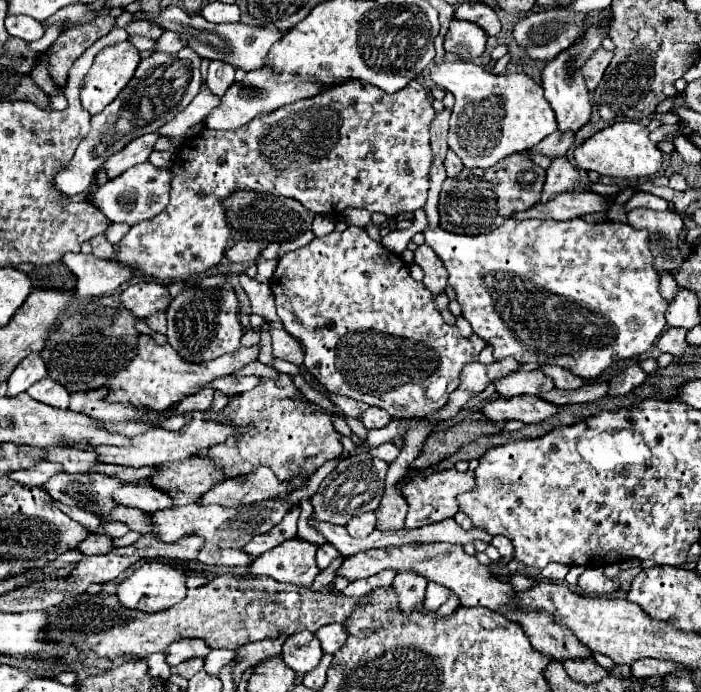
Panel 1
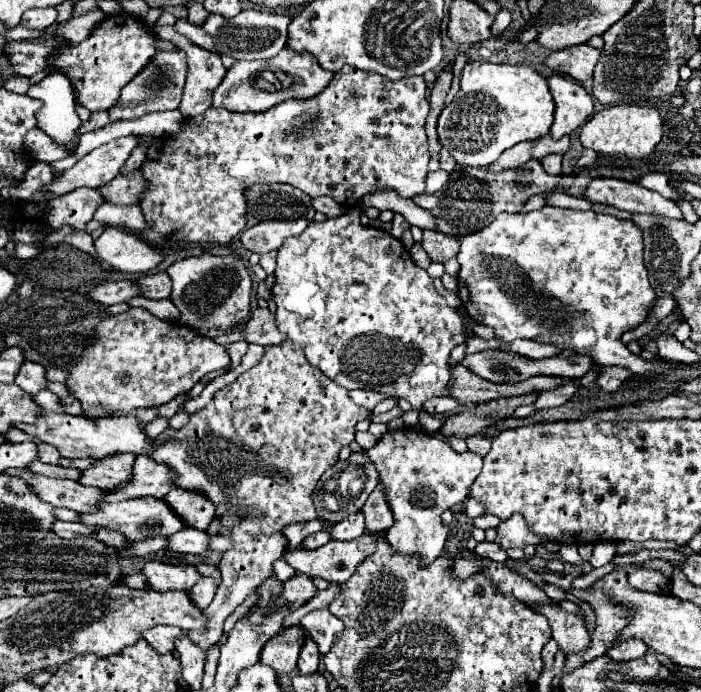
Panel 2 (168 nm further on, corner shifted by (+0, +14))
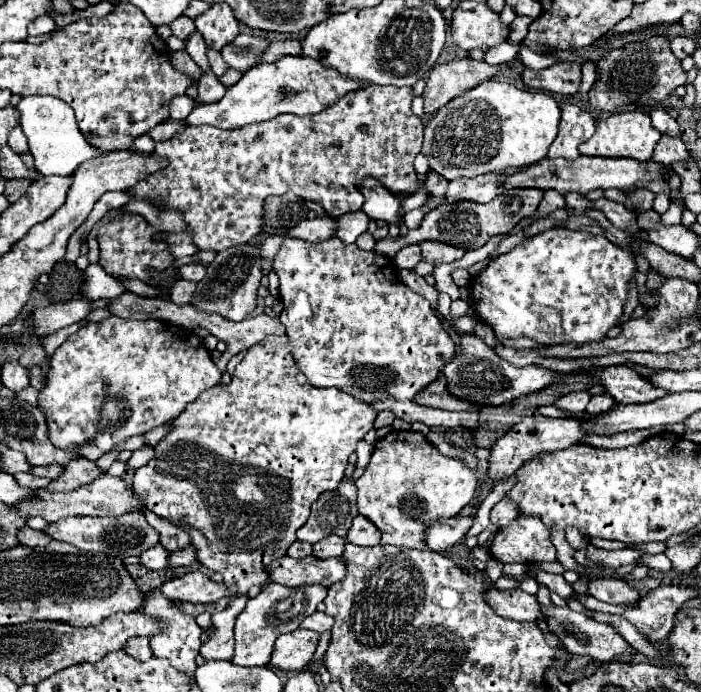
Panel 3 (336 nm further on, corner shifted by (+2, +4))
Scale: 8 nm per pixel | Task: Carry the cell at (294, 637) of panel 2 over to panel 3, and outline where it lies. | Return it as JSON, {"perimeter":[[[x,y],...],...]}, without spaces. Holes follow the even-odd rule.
{"perimeter":[[[296,630],[290,634],[284,634],[276,640],[274,654],[272,654],[272,666],[280,670],[294,670],[300,672],[308,666],[312,660],[316,648],[318,648],[320,636],[312,630]]]}

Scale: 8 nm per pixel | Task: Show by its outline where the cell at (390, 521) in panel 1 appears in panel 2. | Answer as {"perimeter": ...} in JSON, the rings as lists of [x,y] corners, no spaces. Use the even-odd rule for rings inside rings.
{"perimeter":[[[376,486],[376,490],[370,494],[366,504],[362,506],[362,512],[366,516],[366,528],[370,532],[388,530],[388,526],[392,526],[392,512],[388,510],[388,500],[384,498],[382,486]]]}

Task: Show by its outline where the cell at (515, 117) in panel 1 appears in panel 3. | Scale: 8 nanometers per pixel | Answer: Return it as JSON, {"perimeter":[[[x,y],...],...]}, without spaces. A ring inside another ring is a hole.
{"perimeter":[[[486,80],[480,86],[468,90],[466,94],[450,100],[432,116],[432,120],[424,128],[422,154],[428,158],[430,170],[434,170],[446,180],[454,180],[460,176],[474,178],[482,174],[504,172],[508,168],[524,168],[546,158],[548,148],[556,138],[558,122],[560,122],[560,108],[552,98],[552,94],[520,90],[506,82]]]}

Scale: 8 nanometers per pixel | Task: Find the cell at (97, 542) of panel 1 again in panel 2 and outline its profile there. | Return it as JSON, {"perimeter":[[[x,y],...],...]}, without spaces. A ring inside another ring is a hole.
{"perimeter":[[[56,520],[52,524],[52,530],[60,538],[76,538],[76,536],[92,536],[94,534],[92,526],[84,526],[78,522],[62,522],[62,520]]]}

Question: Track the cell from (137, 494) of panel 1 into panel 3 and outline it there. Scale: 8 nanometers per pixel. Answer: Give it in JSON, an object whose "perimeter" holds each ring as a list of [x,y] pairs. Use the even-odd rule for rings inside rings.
{"perimeter":[[[70,460],[70,464],[64,464],[62,474],[52,480],[46,490],[48,492],[62,492],[62,490],[76,490],[92,480],[96,480],[102,472],[98,466],[90,460]]]}

